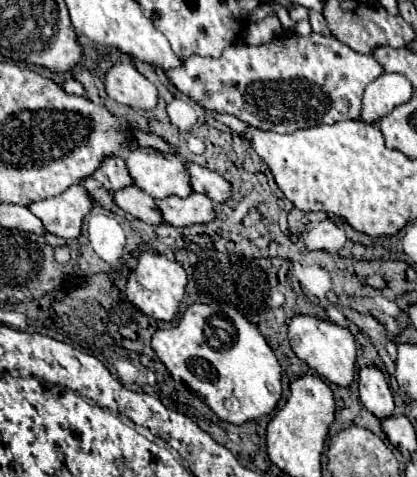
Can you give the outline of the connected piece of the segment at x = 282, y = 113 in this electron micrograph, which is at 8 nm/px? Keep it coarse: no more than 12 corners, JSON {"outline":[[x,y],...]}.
{"outline":[[288,33],[166,71],[202,107],[292,133],[360,119],[384,67]]}

